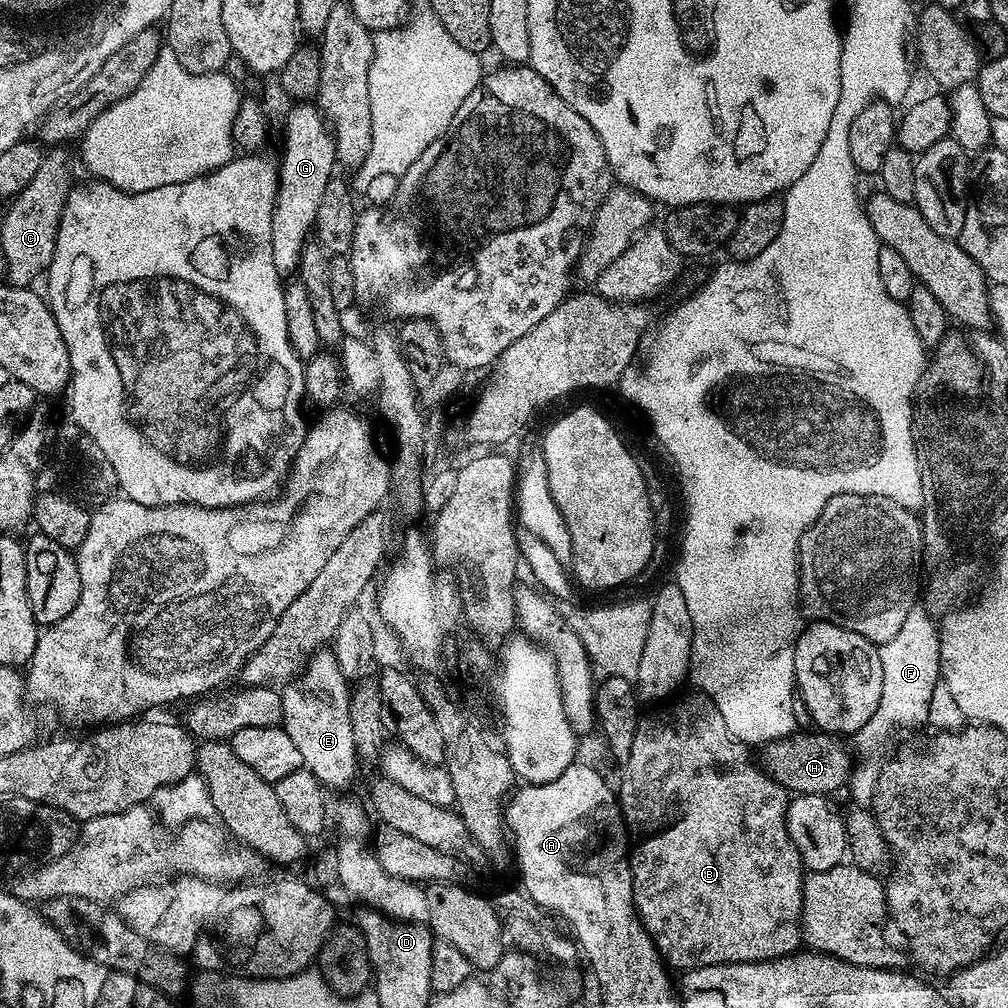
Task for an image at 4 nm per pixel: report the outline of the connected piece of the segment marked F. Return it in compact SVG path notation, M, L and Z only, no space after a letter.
M917 604L910 608L906 619L902 622L902 627L894 638L888 643L878 646L879 661L882 665L882 693L879 698L879 706L871 715L871 721L866 722L850 736L850 748L856 755L853 773L848 777L846 785L847 792L850 792L851 803L855 807L871 809L873 798L876 796L878 778L880 777L879 769L887 763L886 741L889 740L890 734L900 728L914 728L924 726L928 721L928 710L930 710L930 701L934 688L938 681L941 681L940 664L941 664L941 644L939 636L939 627L937 621L931 618L931 611L922 604Z

